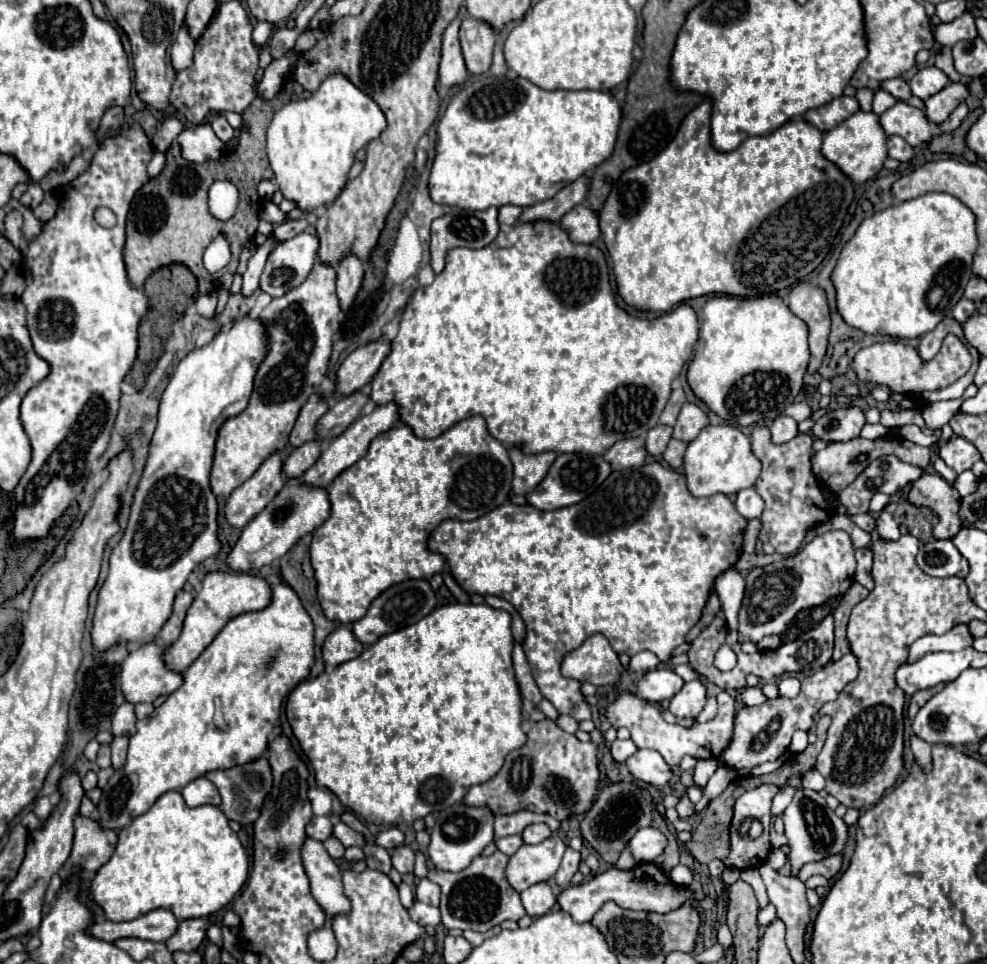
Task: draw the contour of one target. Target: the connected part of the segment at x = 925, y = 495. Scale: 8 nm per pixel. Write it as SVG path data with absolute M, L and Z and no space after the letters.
M923 474L917 482L913 482L907 500L913 506L927 506L937 516L939 522L933 526L935 540L953 538L961 530L961 496L939 474Z

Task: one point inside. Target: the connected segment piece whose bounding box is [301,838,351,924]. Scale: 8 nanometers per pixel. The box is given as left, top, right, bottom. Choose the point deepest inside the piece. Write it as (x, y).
(326, 885)

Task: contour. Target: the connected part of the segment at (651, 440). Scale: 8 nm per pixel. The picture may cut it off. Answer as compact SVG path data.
M657 424L653 430L649 430L647 434L647 452L651 456L659 456L663 454L663 450L667 448L667 442L671 440L673 436L673 428L671 426L663 426L663 424Z

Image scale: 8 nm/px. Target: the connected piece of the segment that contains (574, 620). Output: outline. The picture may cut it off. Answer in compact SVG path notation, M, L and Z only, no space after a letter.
M647 462L641 468L631 468L631 470L615 470L611 472L611 476L603 482L603 486L599 486L599 490L595 490L597 494L587 496L583 502L577 502L573 506L567 508L559 508L559 510L551 510L551 512L543 512L537 510L533 506L515 506L515 504L503 504L495 510L491 510L489 514L471 520L471 522L459 522L459 520L443 520L437 530L431 534L429 538L429 548L433 552L439 552L447 558L449 570L453 574L453 578L459 582L459 586L465 592L475 592L475 594L491 594L497 598L503 598L507 602L511 602L515 606L515 610L519 612L519 616L523 618L525 626L527 626L527 638L523 644L523 650L527 654L533 678L541 690L541 694L559 710L559 714L567 714L573 716L577 722L583 720L591 720L591 710L589 704L583 700L583 694L579 690L579 682L571 680L571 678L563 678L561 676L561 660L569 650L575 650L577 646L581 646L581 642L585 638L589 638L591 634L597 632L605 632L605 638L609 642L613 642L613 648L617 648L617 652L629 652L631 656L641 652L641 650L649 650L653 652L661 662L667 662L671 658L671 652L683 644L685 634L699 622L701 612L707 604L709 592L713 588L713 582L719 574L723 574L725 570L729 570L741 554L741 544L743 544L743 532L747 528L747 518L743 518L737 510L735 504L729 500L729 496L725 494L715 494L709 498L695 498L689 490L687 490L687 478L685 474L679 474L677 470L663 466L659 462Z

